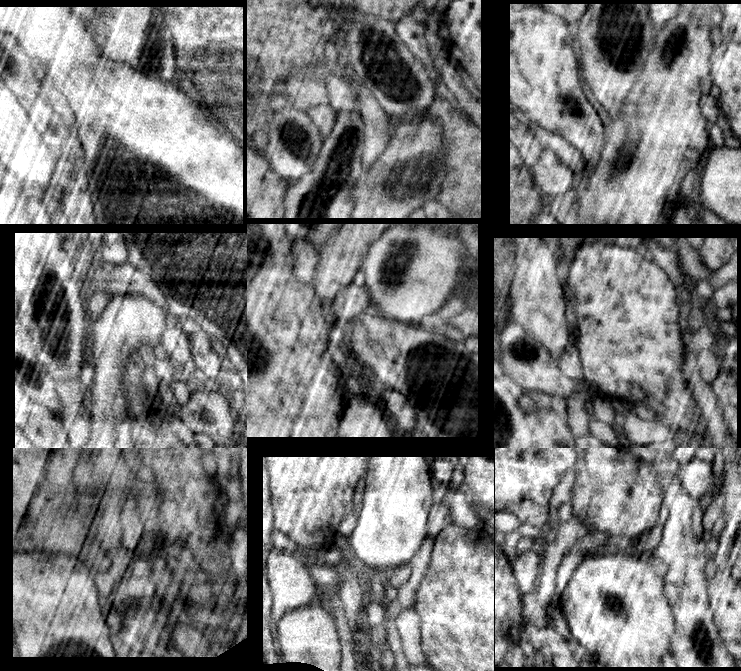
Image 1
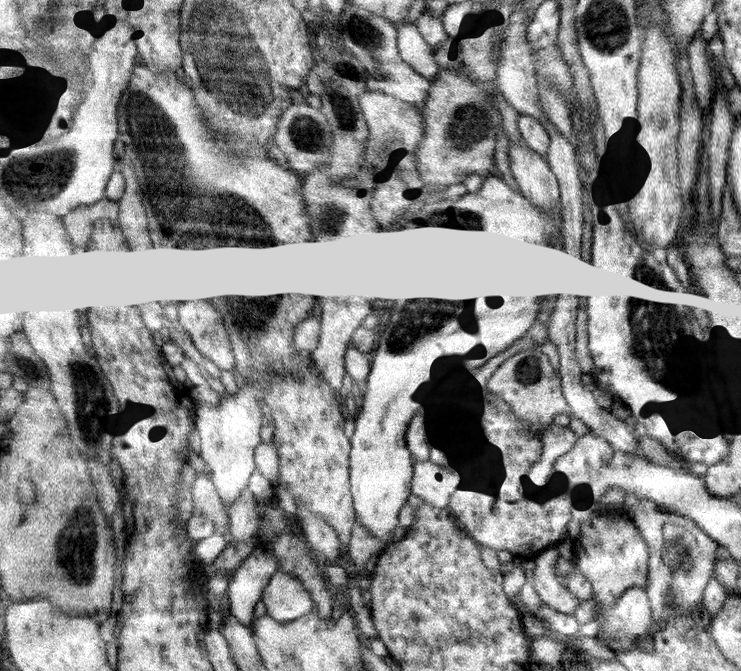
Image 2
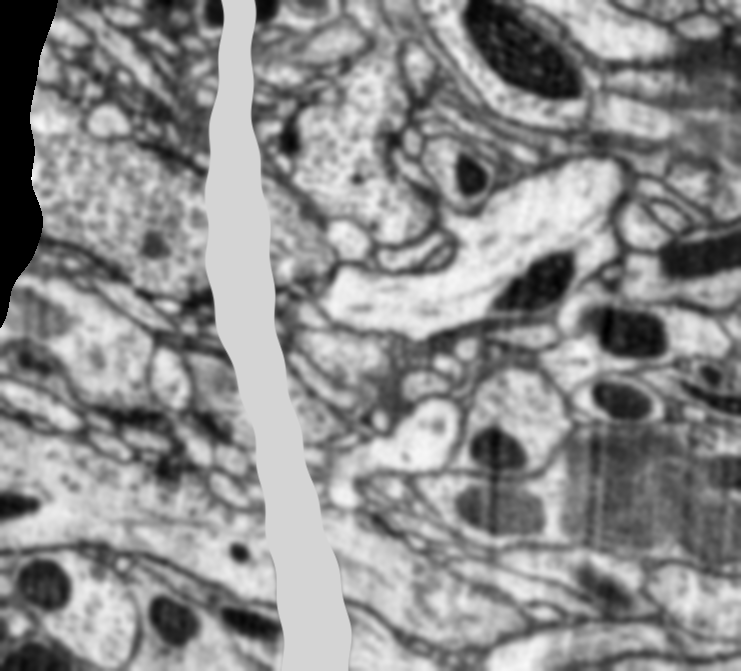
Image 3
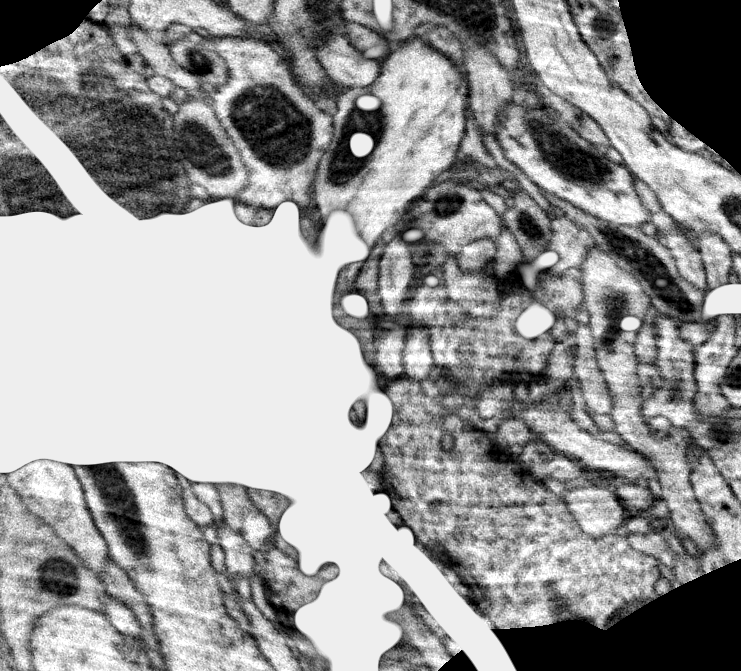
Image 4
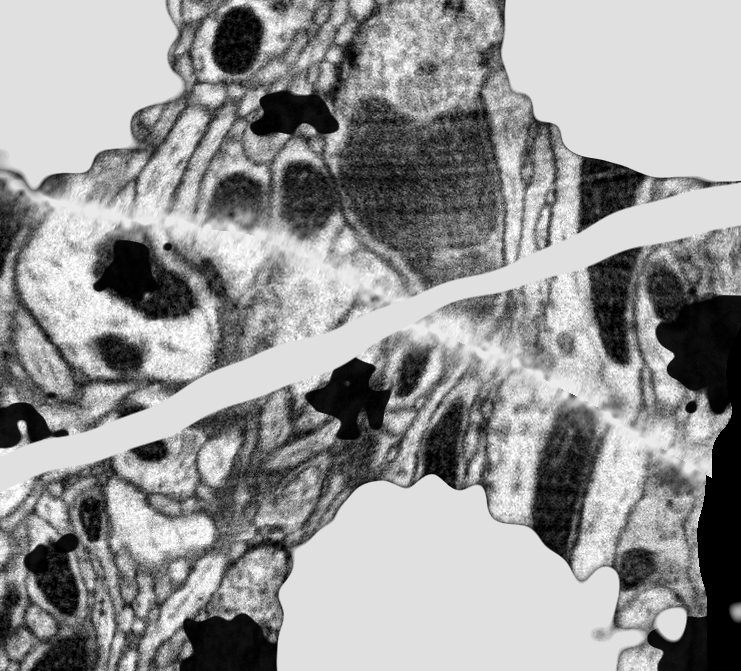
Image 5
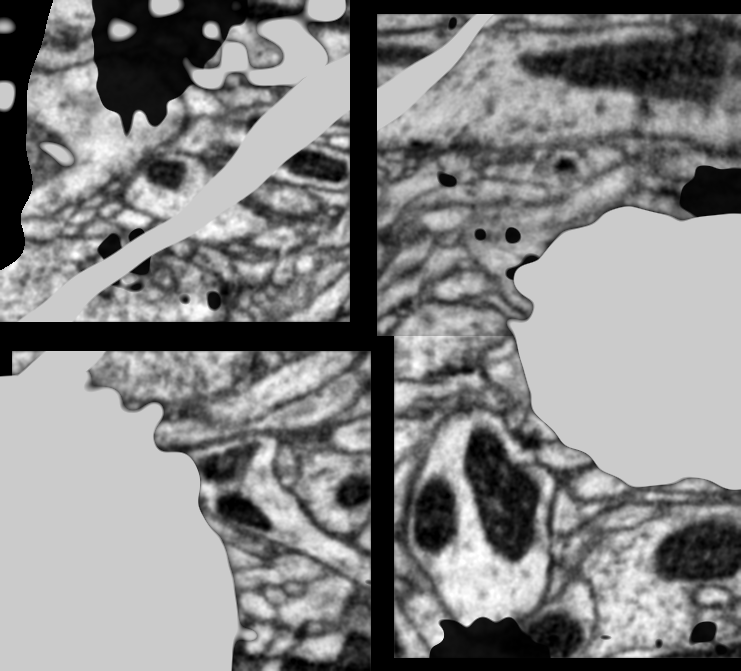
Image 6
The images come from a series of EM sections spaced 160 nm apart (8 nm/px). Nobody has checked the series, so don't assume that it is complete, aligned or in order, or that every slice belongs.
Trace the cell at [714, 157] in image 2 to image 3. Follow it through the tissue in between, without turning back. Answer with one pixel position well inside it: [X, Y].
[701, 27]

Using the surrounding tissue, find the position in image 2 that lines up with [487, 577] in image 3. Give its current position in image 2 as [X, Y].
[144, 232]

